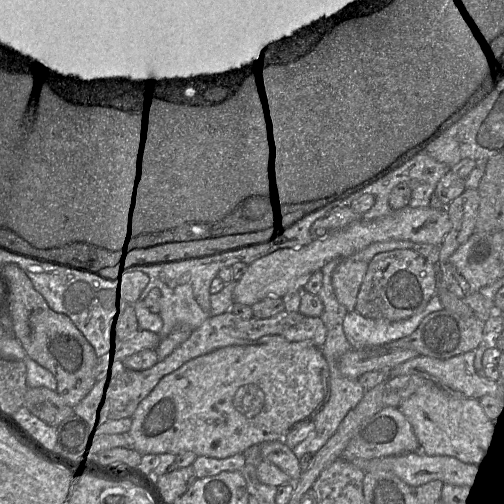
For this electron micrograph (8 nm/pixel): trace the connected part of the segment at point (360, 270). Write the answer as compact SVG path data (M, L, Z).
M351 258L339 260L332 274L334 294L348 312L356 306L358 292L368 268L368 264Z

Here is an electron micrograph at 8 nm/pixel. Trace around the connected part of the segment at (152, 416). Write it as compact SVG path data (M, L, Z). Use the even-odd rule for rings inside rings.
M280 336L265 337L264 339L266 340L262 343L219 348L189 360L180 368L164 376L154 389L139 403L131 416L132 423L128 434L132 438L132 448L142 455L160 455L163 453L178 455L182 452L191 451L197 456L223 459L235 454L241 454L252 445L262 444L265 441L280 440L293 428L310 420L314 421L315 415L330 396L330 369L321 347L306 341L290 342Z

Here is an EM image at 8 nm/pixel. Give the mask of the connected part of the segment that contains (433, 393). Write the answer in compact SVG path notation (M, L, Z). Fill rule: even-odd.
M425 383L414 394L402 401L398 408L411 423L424 454L446 455L464 462L472 462L491 458L497 453L498 417L490 414L480 399L456 397L436 384Z

